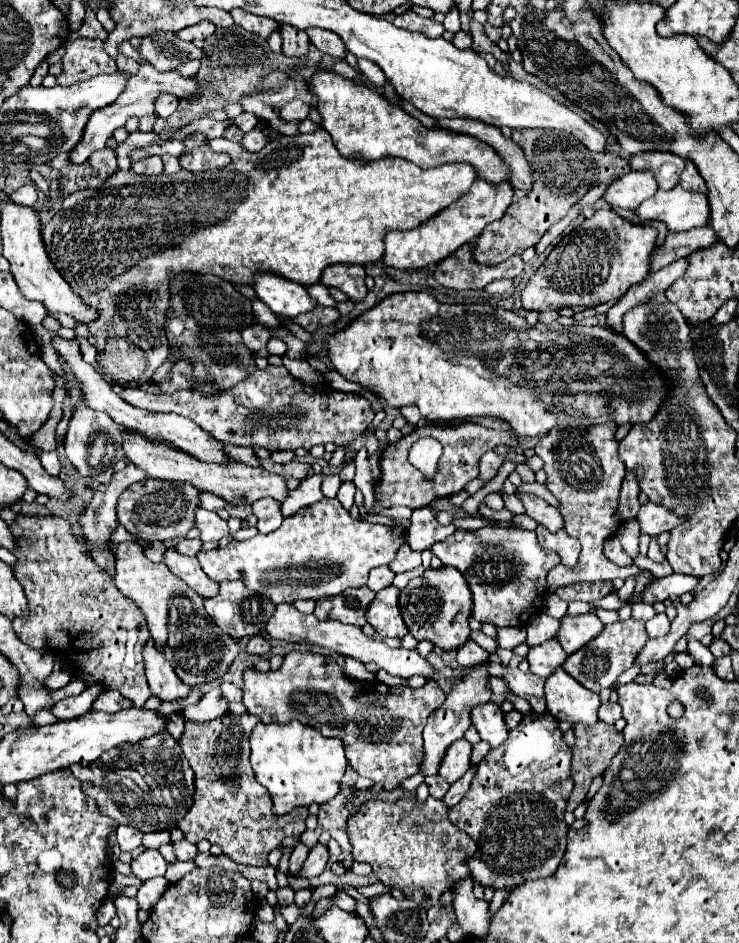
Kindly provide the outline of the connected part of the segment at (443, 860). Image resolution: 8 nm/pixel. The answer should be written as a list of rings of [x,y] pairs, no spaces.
[[[403,798],[397,802],[383,802],[383,800],[367,800],[363,806],[359,806],[351,818],[347,820],[347,834],[351,842],[351,854],[357,862],[369,862],[373,866],[373,872],[377,878],[389,886],[399,888],[405,898],[417,902],[423,908],[431,908],[439,902],[441,894],[455,884],[455,880],[461,880],[463,876],[469,876],[467,872],[467,854],[473,856],[477,851],[477,844],[465,832],[459,832],[449,820],[447,820],[449,808],[441,804],[437,798],[427,798],[423,804],[419,804],[415,798]]]

